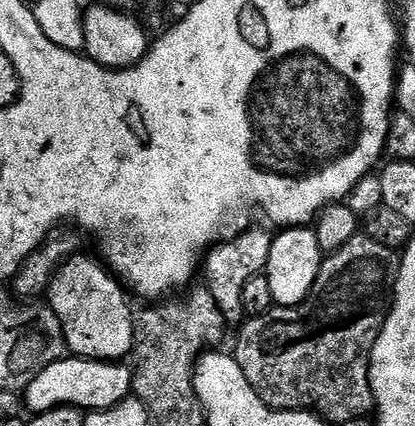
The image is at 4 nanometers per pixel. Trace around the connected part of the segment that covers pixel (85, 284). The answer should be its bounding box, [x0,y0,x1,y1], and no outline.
[45,256,136,362]

